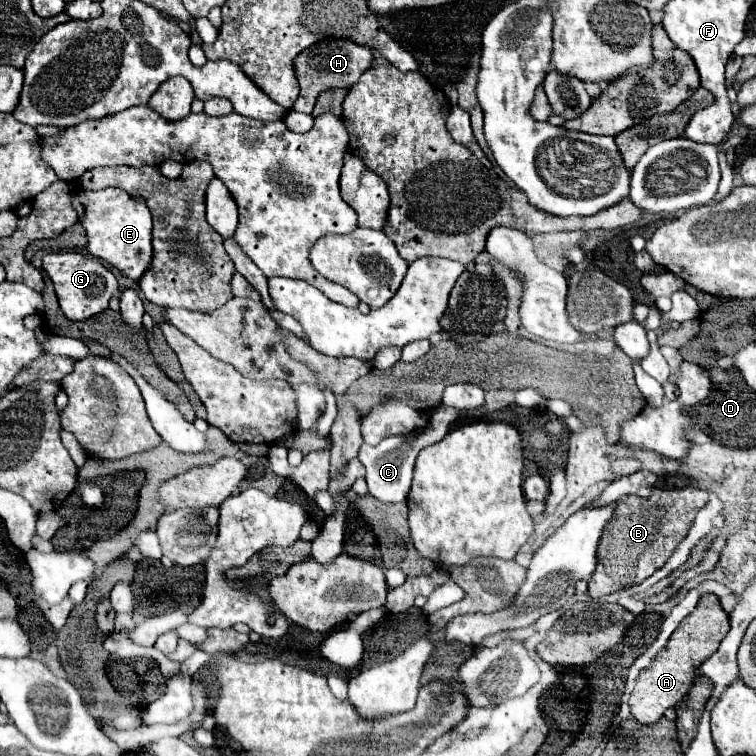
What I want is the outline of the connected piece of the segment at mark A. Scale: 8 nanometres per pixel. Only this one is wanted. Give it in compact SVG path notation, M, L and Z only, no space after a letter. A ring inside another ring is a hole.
M704 593L698 599L696 609L678 625L666 647L656 655L656 659L652 659L650 667L640 671L636 687L630 695L630 711L634 719L642 725L652 725L664 715L668 707L676 707L676 703L682 701L690 691L690 685L696 679L698 665L718 649L720 641L726 637L728 631L730 621L726 611L720 607L718 597L712 593Z

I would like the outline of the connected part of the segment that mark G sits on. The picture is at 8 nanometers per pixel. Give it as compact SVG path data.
M62 251L62 253L48 253L42 259L42 269L54 283L56 297L60 309L70 321L84 321L92 315L98 315L108 309L108 301L118 289L116 277L102 265L100 259L94 259L82 251Z

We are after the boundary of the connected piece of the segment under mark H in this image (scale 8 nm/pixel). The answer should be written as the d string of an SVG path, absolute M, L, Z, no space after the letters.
M336 39L320 41L320 43L304 49L294 61L294 71L296 71L296 77L300 83L300 95L298 95L292 109L310 115L314 109L314 103L322 91L326 91L330 87L354 85L358 81L358 77L370 67L372 59L374 59L372 49L356 45L352 41L346 41L346 39L342 39L342 41L336 41Z

